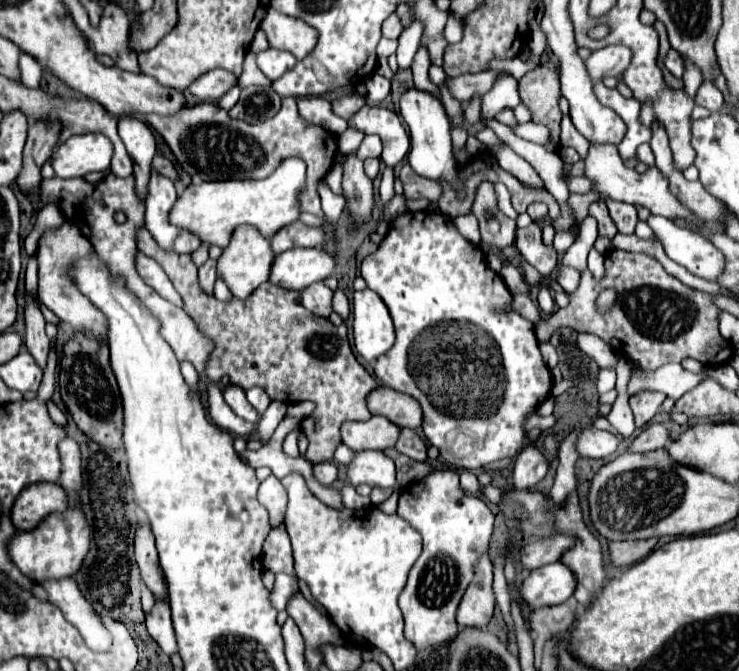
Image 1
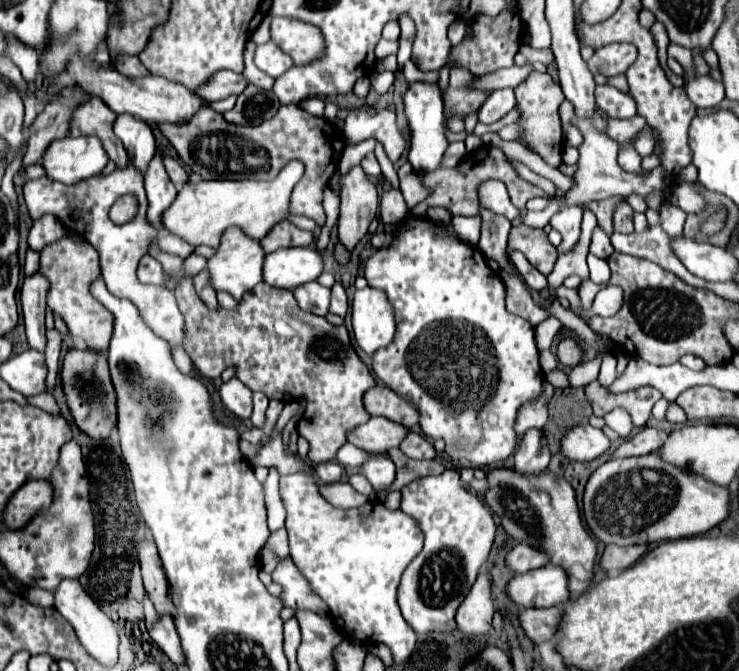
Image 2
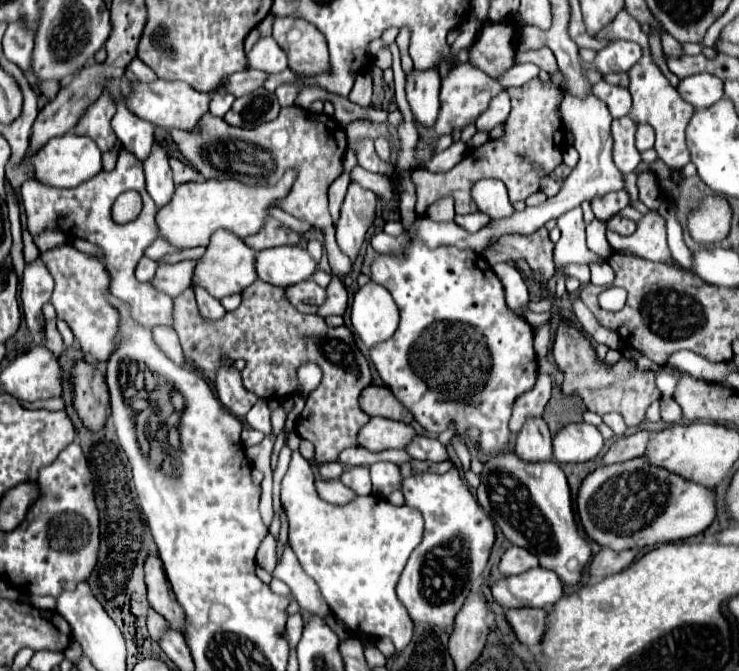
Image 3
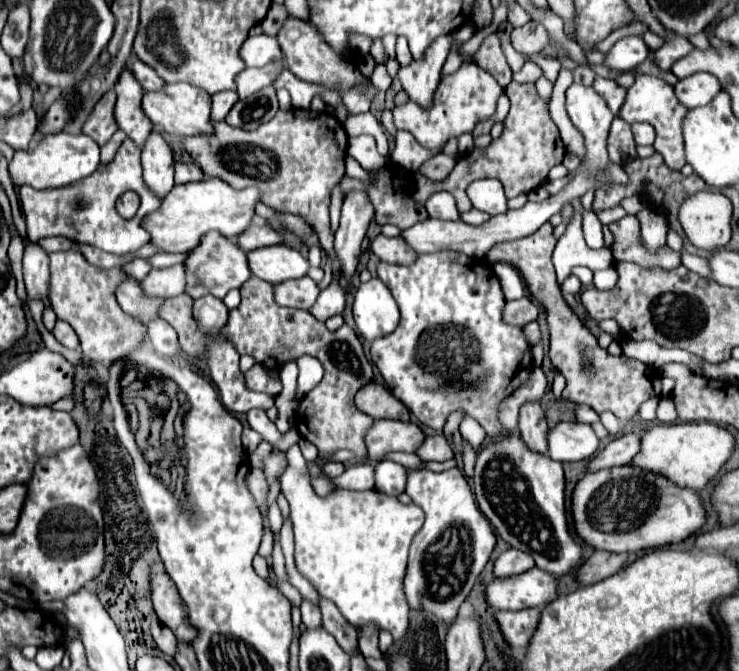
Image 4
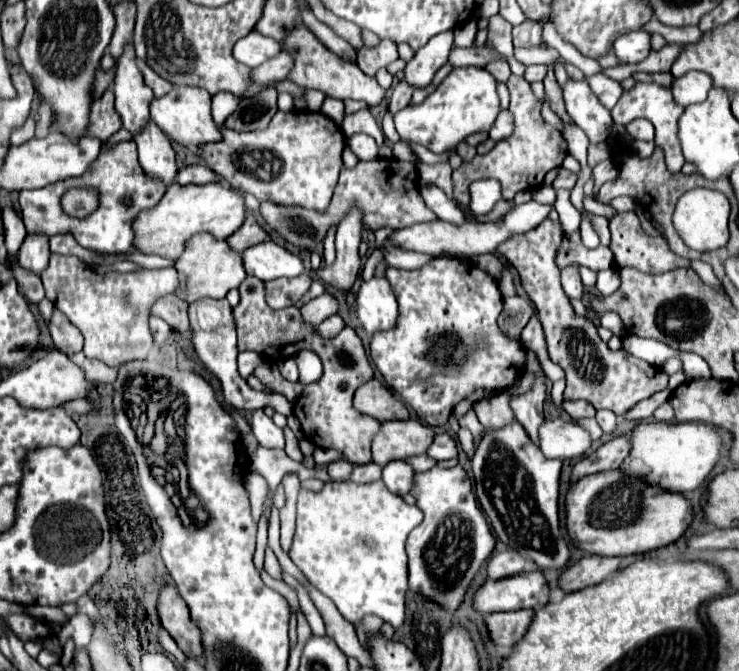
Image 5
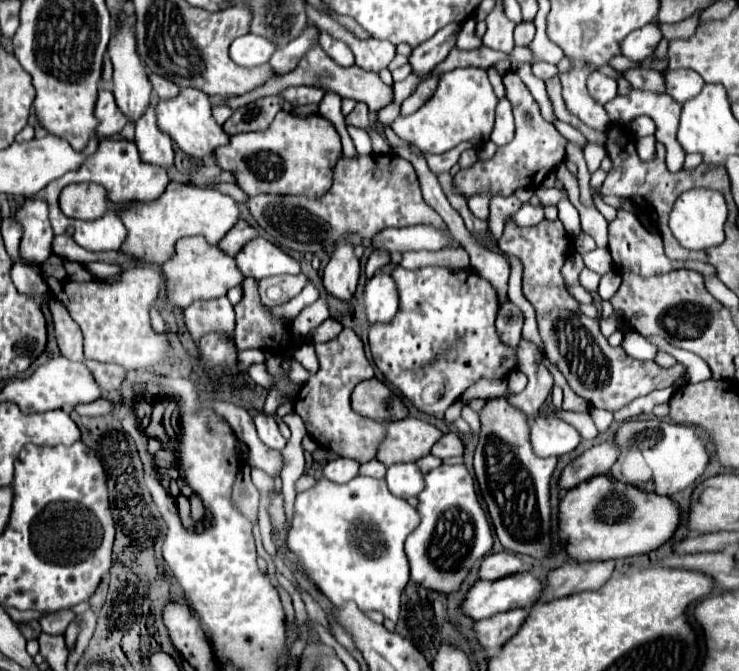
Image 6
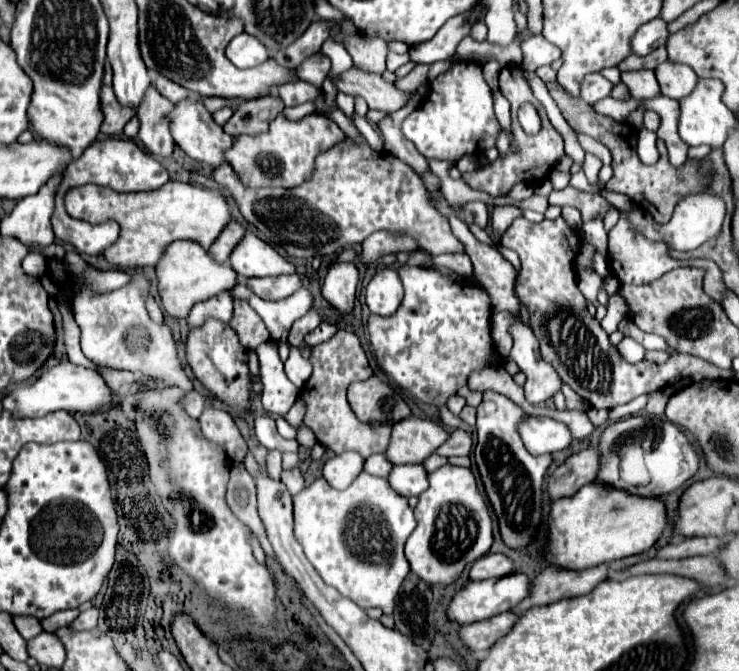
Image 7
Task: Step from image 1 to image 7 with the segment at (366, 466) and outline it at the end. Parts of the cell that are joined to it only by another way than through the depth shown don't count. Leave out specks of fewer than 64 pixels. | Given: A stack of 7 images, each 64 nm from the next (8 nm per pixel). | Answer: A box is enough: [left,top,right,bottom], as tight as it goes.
[388,464,428,498]

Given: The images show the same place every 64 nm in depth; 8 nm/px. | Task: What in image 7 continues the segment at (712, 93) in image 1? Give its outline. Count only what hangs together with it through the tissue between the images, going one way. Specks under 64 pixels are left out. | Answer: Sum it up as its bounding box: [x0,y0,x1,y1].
[654,60,698,100]

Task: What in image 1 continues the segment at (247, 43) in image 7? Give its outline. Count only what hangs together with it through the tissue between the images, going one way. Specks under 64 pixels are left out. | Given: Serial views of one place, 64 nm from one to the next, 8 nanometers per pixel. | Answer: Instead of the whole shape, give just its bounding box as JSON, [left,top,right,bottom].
[256,48,296,80]

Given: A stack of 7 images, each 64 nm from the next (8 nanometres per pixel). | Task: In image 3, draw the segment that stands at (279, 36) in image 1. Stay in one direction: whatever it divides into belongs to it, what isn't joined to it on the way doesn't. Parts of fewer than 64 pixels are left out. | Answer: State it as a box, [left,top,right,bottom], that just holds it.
[272,16,330,76]

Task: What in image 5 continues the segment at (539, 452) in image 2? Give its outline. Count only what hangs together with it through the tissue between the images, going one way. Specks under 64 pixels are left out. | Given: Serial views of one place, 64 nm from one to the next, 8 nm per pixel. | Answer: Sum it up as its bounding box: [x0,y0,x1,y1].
[510,350,546,442]

